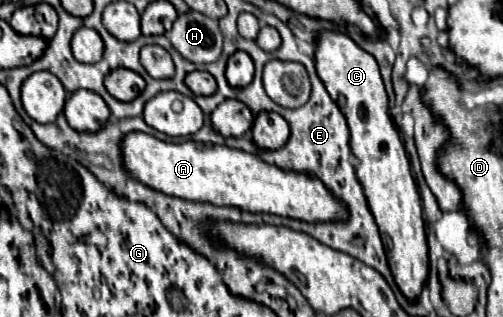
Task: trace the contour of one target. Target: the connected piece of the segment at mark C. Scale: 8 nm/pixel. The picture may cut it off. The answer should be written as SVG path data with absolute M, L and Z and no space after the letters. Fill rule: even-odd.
M324 31L316 43L316 71L332 101L340 107L350 129L350 149L358 159L356 177L376 219L396 285L408 299L416 299L428 279L428 245L422 199L412 175L404 141L392 121L388 93L376 59L342 33Z

